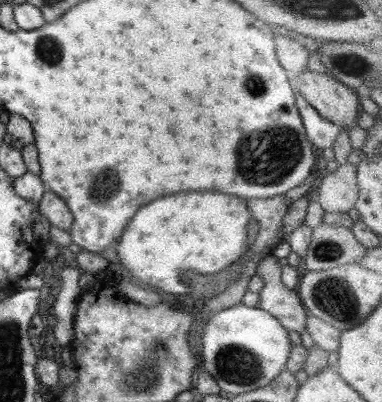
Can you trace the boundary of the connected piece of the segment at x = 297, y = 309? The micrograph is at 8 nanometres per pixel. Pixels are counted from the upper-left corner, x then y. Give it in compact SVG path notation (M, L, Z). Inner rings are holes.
M273 253L259 262L257 275L262 277L264 287L259 291L257 307L279 319L287 332L304 333L307 330L307 312L295 290L289 290L282 283L281 271Z

